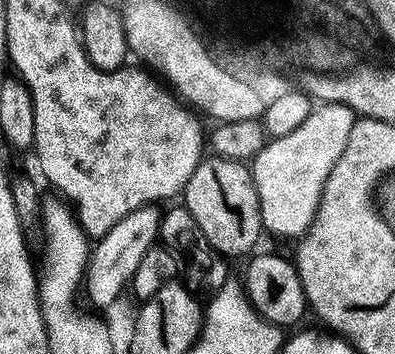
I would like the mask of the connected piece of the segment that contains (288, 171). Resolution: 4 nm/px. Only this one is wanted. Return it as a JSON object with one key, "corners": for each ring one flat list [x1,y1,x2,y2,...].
{"corners":[[344,104,315,107,308,122,300,130,279,140,271,139,252,160,256,190,262,207,262,227,282,240,294,240,306,235,322,201,322,191,344,150,356,123,353,109]]}

